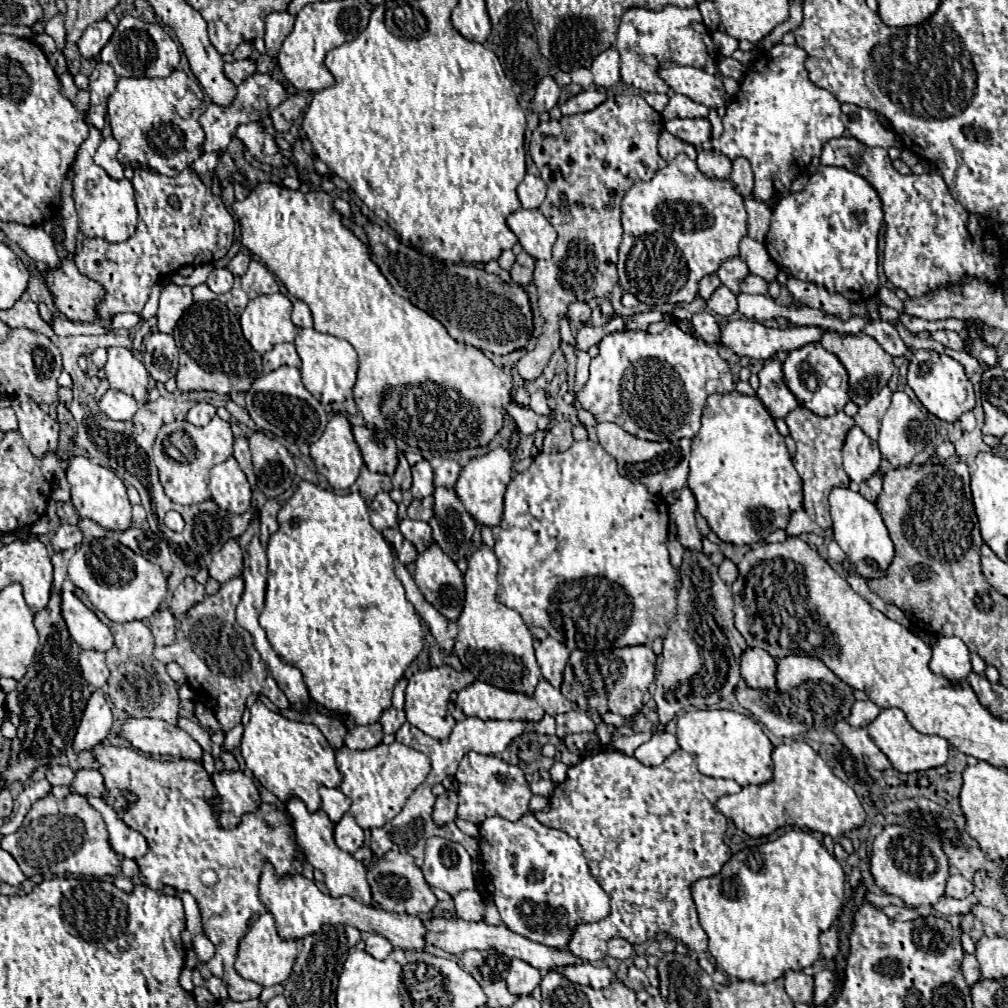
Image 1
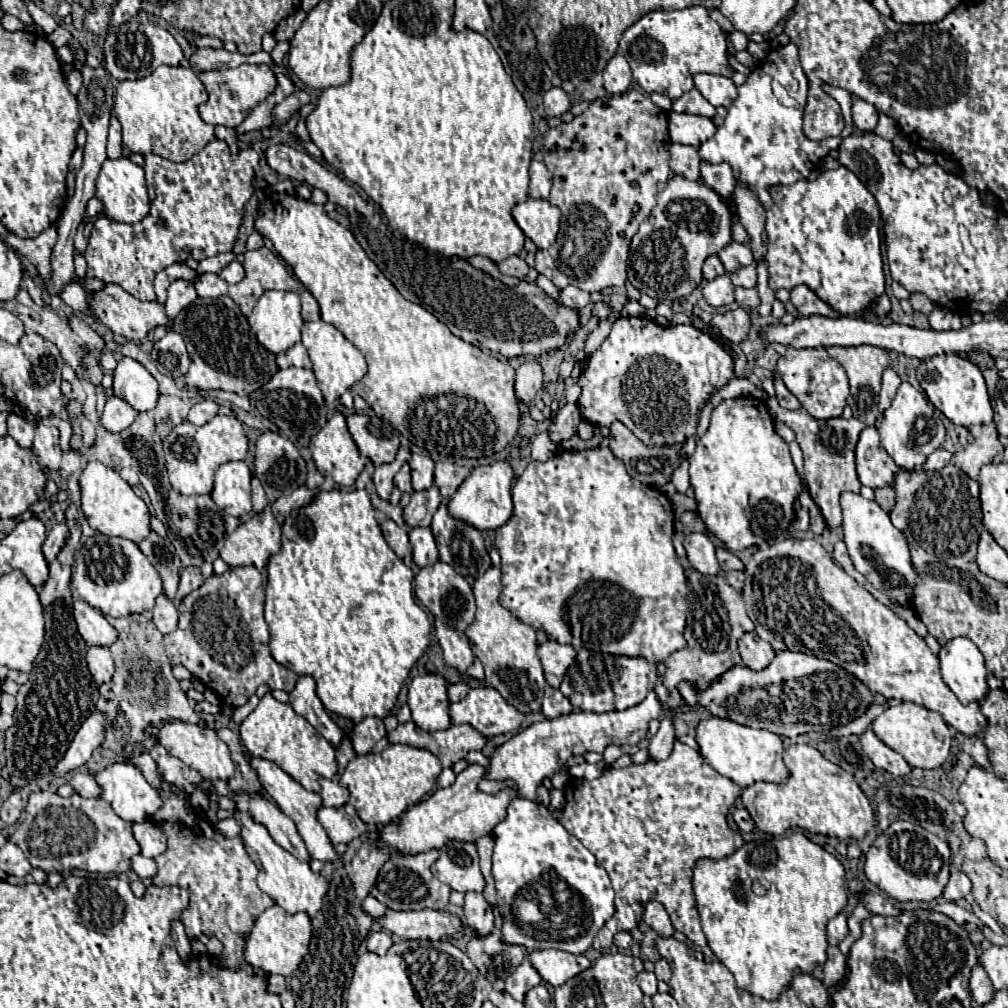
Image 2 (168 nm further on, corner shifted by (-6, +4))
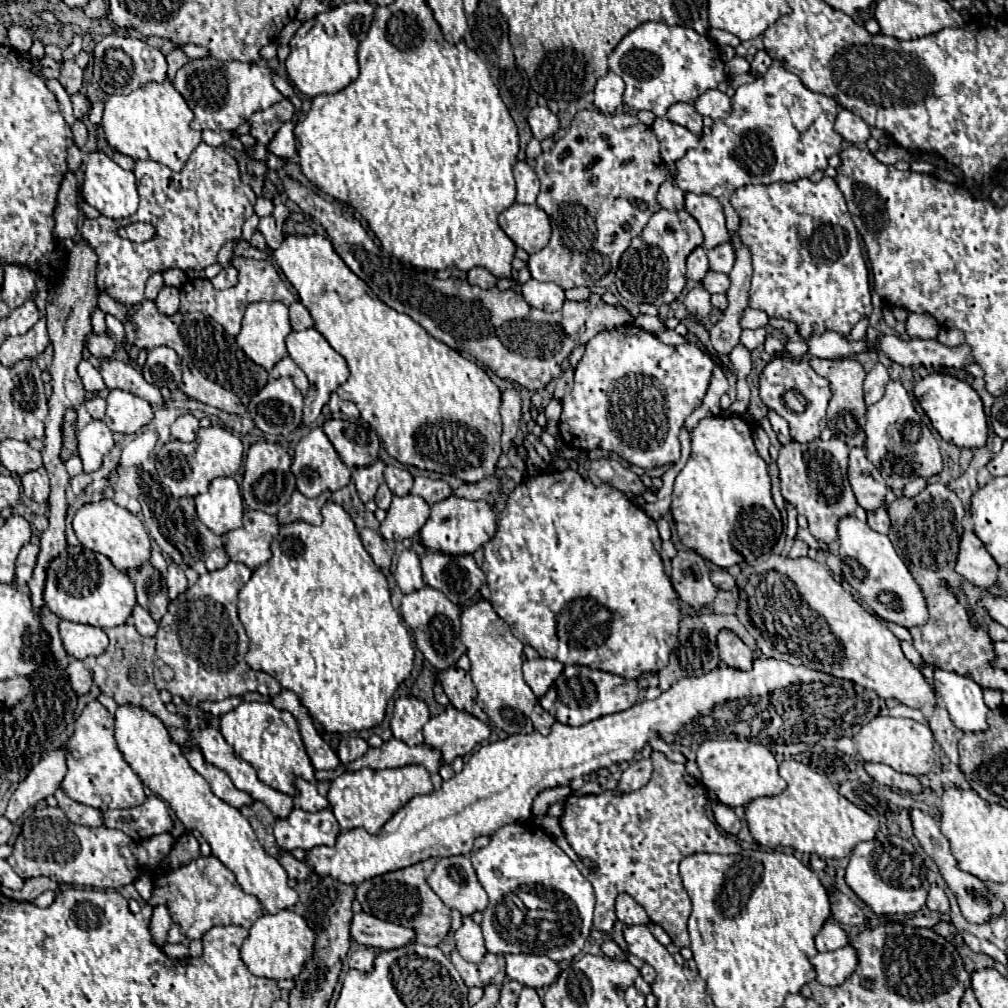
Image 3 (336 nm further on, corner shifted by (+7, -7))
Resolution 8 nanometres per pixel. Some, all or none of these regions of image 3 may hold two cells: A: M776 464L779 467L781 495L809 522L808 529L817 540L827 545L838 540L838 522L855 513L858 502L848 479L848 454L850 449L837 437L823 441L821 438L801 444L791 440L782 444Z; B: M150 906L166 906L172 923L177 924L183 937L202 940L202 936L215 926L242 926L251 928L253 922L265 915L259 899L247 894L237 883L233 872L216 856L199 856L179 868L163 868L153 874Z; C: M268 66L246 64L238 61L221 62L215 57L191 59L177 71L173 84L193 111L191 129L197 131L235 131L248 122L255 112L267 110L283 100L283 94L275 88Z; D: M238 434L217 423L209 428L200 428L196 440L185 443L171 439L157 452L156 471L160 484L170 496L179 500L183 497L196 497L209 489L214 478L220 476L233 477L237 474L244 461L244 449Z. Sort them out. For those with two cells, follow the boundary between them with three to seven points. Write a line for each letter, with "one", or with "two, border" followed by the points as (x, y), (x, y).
A: one
B: one
C: one
D: one

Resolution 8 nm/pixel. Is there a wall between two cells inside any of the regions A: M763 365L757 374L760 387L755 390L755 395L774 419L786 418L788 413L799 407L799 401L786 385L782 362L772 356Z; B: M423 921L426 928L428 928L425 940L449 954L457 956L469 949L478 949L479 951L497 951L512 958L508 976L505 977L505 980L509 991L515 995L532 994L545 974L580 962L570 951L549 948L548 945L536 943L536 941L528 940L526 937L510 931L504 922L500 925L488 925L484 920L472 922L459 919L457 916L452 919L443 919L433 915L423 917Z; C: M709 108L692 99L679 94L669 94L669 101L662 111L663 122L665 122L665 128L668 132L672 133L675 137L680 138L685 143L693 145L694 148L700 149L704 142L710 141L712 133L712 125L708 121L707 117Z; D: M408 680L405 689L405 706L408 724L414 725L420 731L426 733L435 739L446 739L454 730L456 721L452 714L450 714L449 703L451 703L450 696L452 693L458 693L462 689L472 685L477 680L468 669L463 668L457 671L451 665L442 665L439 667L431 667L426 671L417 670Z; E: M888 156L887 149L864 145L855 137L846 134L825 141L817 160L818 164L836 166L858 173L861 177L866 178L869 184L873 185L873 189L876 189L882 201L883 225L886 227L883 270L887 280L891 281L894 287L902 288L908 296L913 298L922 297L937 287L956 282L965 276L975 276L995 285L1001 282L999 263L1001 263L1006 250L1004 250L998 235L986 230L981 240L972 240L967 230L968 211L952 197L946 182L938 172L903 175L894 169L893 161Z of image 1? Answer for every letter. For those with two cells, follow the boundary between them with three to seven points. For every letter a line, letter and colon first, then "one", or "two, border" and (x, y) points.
A: one
B: two, border (512, 958), (525, 960), (543, 975)
C: two, border (706, 118), (701, 116), (676, 117), (665, 122)
D: one
E: one

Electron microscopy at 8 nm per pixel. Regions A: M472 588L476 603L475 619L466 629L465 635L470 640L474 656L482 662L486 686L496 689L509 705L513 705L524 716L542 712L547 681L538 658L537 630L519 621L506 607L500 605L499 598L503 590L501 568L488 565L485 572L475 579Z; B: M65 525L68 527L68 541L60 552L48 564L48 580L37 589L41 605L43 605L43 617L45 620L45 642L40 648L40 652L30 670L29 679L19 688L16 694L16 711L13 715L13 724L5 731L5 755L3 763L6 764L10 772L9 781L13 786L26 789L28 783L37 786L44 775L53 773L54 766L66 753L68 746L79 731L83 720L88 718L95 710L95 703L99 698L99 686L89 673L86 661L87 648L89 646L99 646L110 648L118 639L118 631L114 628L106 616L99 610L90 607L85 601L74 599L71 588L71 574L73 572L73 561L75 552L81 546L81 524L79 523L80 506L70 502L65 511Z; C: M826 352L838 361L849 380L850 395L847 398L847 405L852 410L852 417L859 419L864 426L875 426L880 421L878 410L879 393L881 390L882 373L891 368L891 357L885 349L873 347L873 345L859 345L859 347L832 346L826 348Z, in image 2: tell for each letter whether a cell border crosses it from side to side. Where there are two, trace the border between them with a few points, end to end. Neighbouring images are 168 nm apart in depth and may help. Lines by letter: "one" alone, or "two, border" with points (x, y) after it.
A: one
B: two, border (74, 599), (72, 601), (72, 616), (77, 632), (88, 646)
C: one

